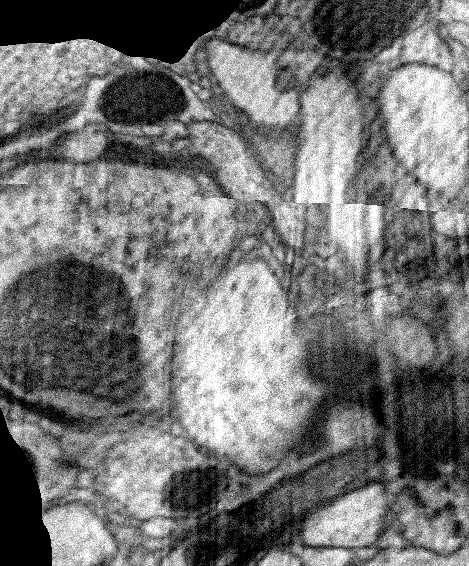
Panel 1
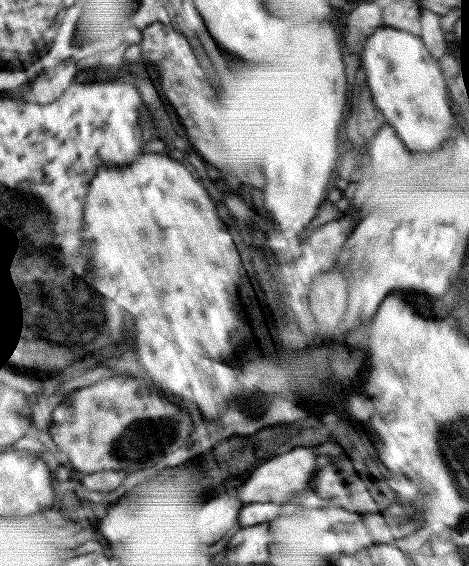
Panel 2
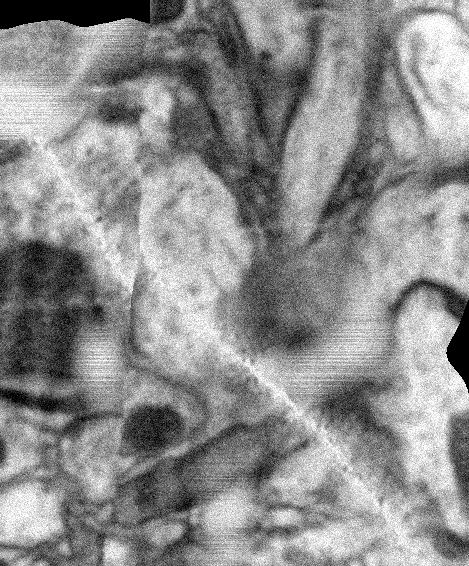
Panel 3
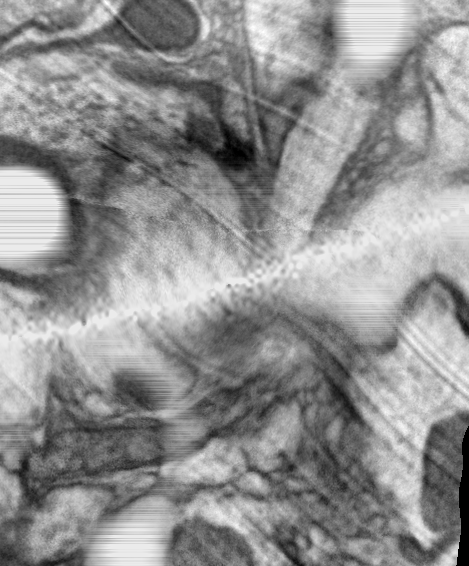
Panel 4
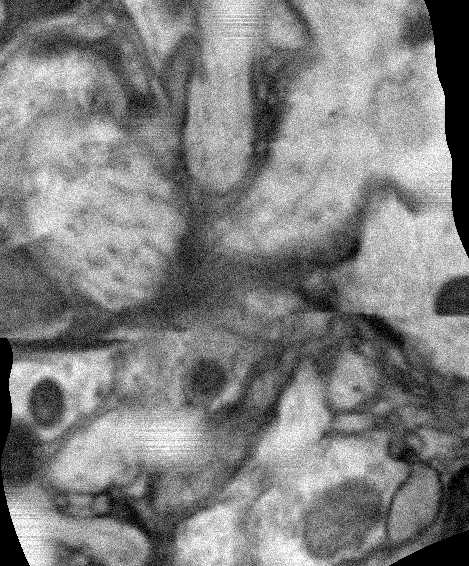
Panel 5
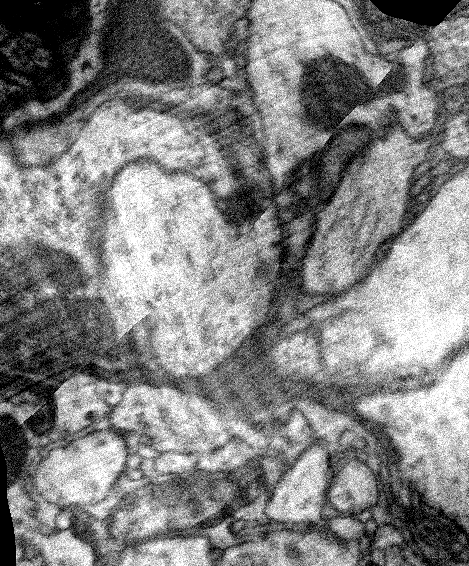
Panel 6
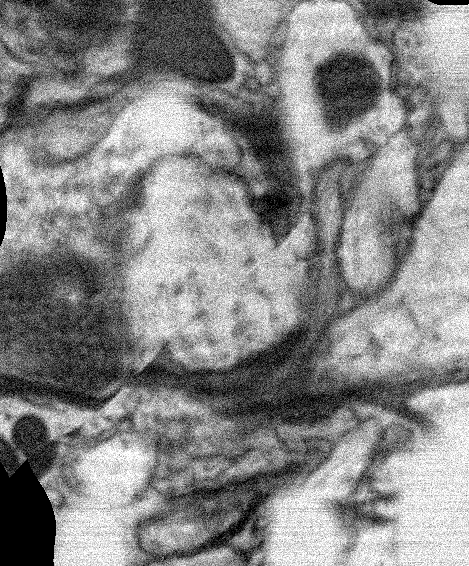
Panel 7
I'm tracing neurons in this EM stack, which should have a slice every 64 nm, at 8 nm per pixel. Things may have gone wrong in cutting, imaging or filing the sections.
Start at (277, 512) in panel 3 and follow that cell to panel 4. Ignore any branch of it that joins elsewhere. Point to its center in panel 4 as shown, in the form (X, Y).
(254, 485)

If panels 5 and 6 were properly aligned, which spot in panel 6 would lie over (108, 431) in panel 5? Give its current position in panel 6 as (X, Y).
(88, 452)

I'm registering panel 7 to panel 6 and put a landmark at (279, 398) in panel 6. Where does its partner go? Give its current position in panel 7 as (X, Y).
(326, 395)

